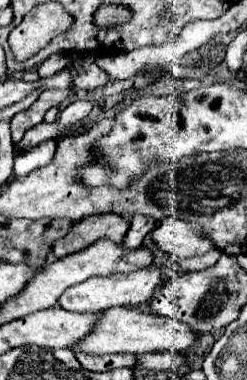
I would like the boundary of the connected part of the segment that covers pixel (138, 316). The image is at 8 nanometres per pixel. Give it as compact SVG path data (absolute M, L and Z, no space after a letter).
M107 308L101 312L99 320L95 322L95 328L79 340L79 344L71 346L73 352L87 352L87 354L145 354L145 352L179 352L195 344L195 334L189 330L189 326L169 320L169 318L159 318L155 314L135 310L135 308Z

